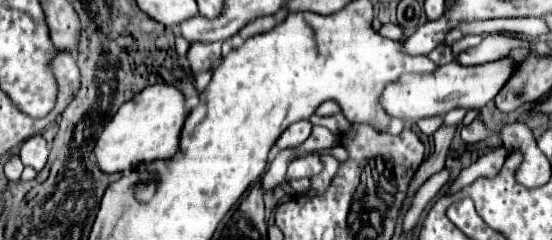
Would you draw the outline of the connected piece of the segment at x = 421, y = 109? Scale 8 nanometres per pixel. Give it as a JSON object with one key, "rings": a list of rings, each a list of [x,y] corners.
{"rings":[[[508,57],[492,61],[492,63],[472,65],[472,67],[464,67],[452,61],[452,63],[438,67],[434,73],[400,77],[396,83],[384,89],[380,101],[382,101],[382,107],[392,117],[402,117],[406,121],[418,121],[422,117],[432,117],[432,115],[446,115],[454,107],[482,109],[506,85],[506,81],[514,73],[512,69],[516,69],[516,65]]]}

